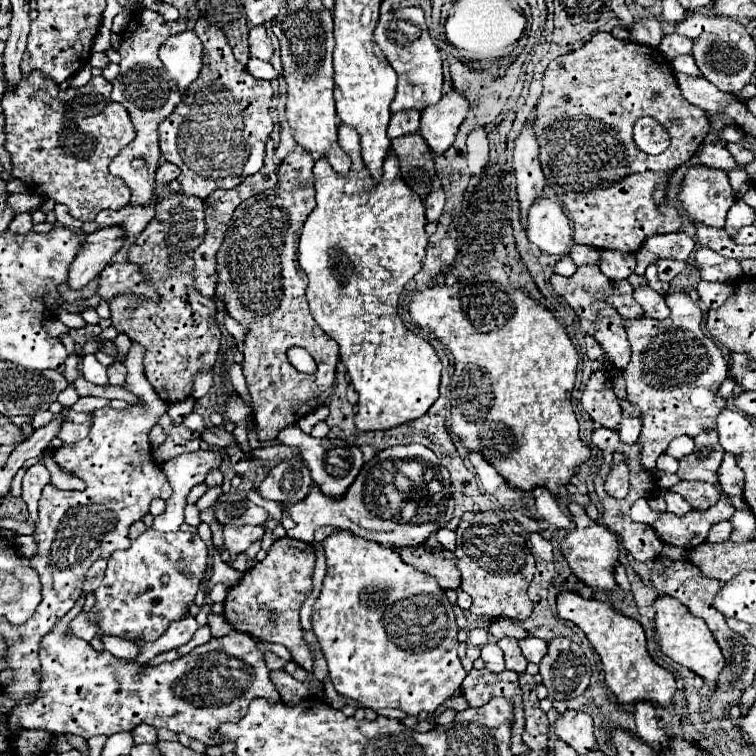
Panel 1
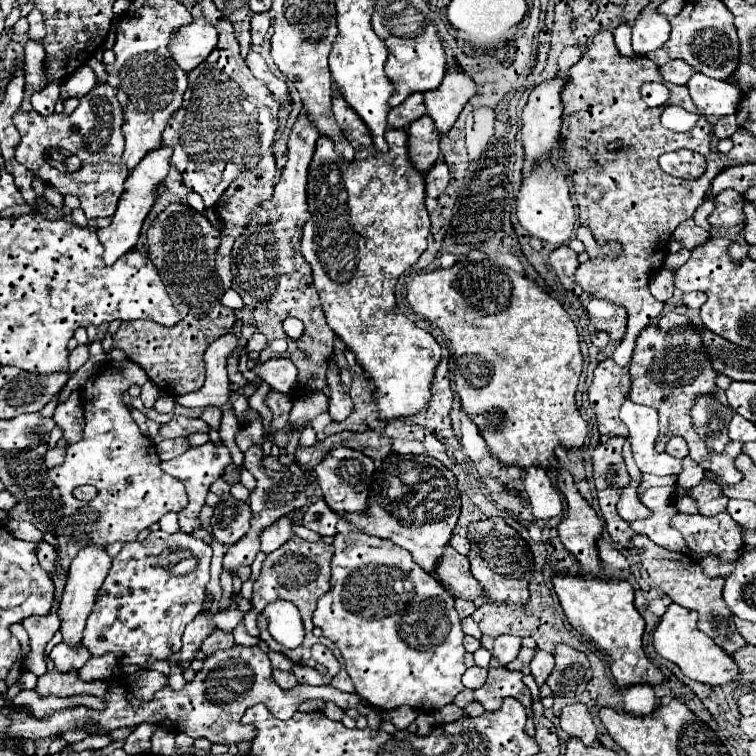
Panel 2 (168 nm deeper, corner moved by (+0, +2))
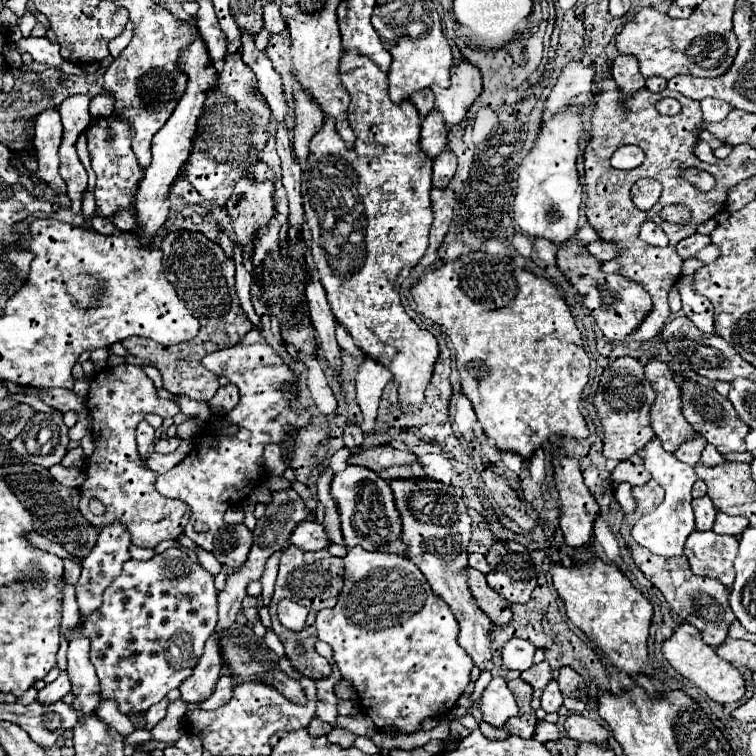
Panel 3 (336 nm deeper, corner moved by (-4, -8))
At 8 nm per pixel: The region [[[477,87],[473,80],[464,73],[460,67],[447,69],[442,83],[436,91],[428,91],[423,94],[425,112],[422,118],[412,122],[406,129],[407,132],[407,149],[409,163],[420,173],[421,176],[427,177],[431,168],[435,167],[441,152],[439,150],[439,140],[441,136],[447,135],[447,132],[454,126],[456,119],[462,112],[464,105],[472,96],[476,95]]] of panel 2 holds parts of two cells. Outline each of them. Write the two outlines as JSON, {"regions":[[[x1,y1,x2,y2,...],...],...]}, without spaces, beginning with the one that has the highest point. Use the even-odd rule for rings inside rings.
{"regions":[[[455,66,447,69,436,91,423,94,425,112,432,118,439,137,447,135,464,105,476,92,475,82,460,67]],[[424,114,422,118,412,122,406,132,409,163,412,163,413,168,426,178,441,157,440,137,436,126,432,118]]]}

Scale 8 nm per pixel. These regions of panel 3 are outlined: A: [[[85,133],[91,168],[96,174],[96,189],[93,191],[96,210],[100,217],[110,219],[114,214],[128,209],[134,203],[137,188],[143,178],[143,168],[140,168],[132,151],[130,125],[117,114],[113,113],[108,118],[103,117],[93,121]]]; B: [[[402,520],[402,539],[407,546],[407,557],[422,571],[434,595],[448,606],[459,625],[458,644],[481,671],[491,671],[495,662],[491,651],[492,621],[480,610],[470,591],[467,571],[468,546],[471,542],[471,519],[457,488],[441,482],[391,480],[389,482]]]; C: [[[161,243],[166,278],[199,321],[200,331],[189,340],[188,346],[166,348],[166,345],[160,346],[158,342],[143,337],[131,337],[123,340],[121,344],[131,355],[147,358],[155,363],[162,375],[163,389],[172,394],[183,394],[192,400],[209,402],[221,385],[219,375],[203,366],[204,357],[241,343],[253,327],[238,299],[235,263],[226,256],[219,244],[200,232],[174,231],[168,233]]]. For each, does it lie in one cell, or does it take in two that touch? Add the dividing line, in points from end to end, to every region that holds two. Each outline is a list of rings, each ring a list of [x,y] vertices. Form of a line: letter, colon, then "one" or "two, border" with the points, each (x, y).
A: one
B: one
C: one

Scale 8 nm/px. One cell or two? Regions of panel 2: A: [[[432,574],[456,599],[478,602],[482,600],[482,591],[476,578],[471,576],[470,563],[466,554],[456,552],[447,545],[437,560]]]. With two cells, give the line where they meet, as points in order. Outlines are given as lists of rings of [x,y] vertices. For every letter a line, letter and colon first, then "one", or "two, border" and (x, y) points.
A: one

